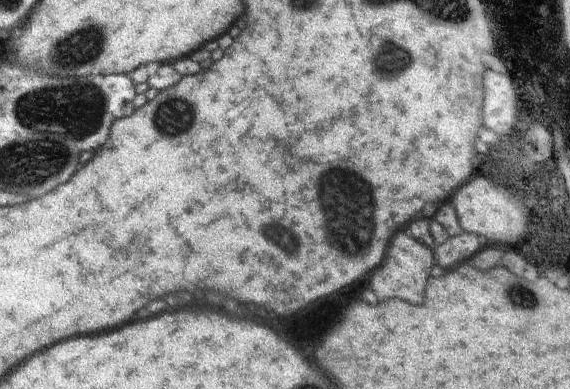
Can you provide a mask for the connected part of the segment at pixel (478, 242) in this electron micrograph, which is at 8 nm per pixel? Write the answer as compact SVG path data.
M463 231L460 235L448 236L444 243L437 244L433 249L433 258L437 265L446 270L464 263L480 247L482 247L482 240L477 235Z

